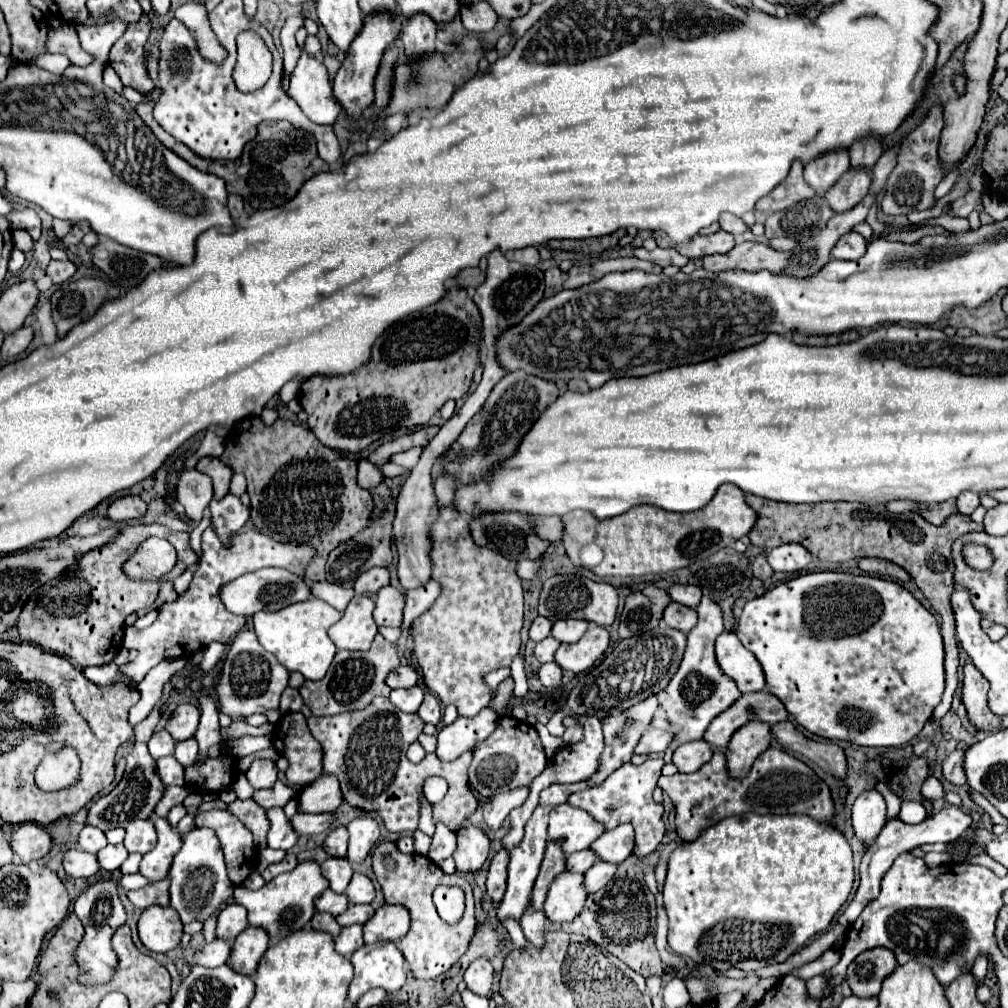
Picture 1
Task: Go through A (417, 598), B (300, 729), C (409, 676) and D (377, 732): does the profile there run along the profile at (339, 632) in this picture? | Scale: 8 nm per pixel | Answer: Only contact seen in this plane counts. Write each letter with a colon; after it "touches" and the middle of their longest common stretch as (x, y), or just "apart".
A: apart
B: apart
C: apart
D: apart

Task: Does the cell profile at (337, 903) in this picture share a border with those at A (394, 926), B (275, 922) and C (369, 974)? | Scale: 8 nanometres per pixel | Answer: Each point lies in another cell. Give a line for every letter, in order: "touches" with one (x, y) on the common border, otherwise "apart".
A: apart
B: touches (319, 896)
C: apart

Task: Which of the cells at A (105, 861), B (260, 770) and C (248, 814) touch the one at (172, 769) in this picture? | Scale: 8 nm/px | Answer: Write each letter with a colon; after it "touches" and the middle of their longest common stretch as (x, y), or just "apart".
A: apart
B: apart
C: apart

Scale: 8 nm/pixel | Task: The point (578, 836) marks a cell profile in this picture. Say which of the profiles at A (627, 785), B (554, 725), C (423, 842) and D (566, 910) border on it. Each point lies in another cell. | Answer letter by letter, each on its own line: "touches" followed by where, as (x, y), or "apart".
A: touches (588, 814)
B: apart
C: apart
D: apart

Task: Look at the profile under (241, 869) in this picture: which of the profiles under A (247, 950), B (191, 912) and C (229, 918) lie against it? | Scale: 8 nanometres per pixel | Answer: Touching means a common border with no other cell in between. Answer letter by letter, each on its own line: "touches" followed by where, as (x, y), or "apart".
A: apart
B: touches (221, 851)
C: apart

